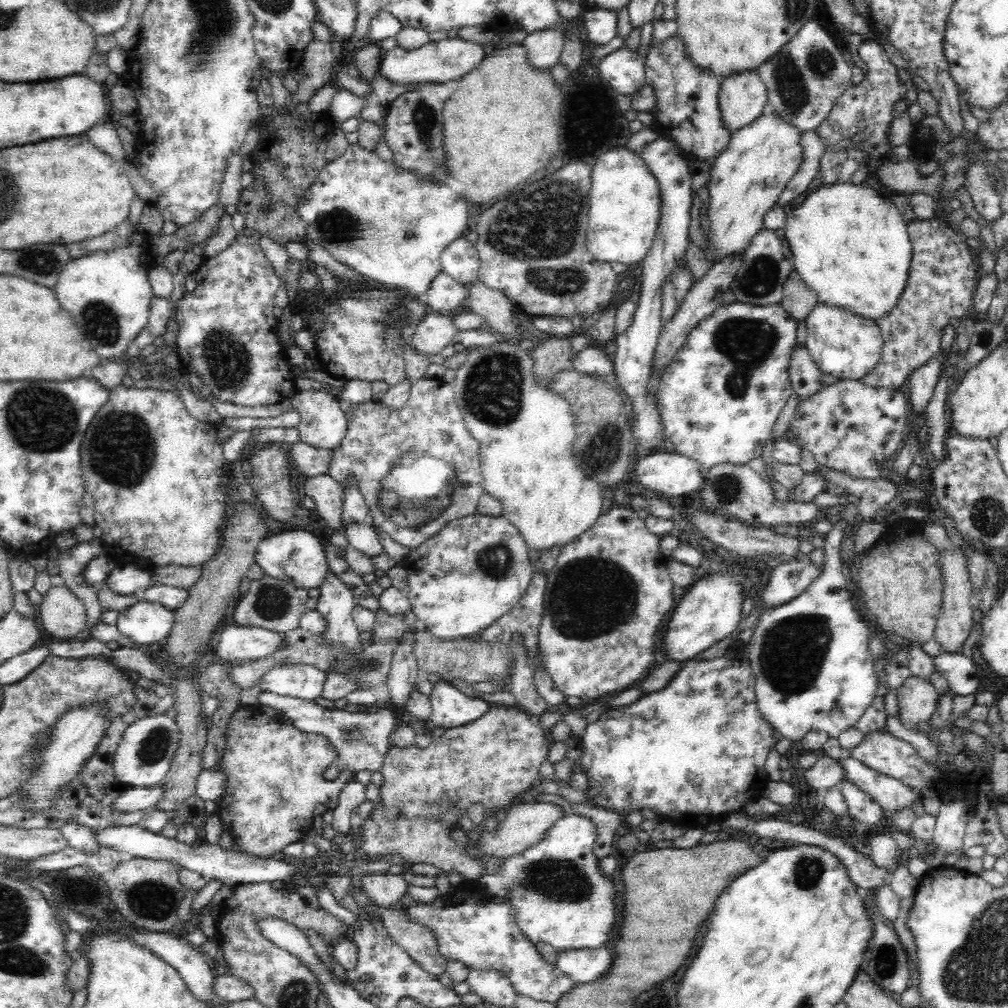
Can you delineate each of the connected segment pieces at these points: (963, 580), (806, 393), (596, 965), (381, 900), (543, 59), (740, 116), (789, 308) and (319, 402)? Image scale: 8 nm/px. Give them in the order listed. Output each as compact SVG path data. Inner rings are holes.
M962 549L953 552L948 550L941 552L941 576L944 587L943 603L941 604L933 638L940 645L942 653L950 655L966 654L962 647L969 637L970 630L972 630L971 593L973 584L969 580L967 557L964 556Z
M797 343L790 356L788 381L793 394L798 397L798 405L825 388L825 383L819 379L821 375L822 372L808 353L806 346Z
M606 948L560 951L555 964L575 984L586 984L599 979L611 967L612 954Z
M366 872L360 878L360 885L361 891L368 895L368 900L378 907L394 907L408 900L406 897L408 884L403 875Z
M559 27L546 28L543 31L534 31L526 35L521 42L527 50L528 62L540 70L551 68L557 62L566 40L566 30Z
M756 68L721 78L719 107L728 131L739 131L758 119L766 102L767 88Z
M795 270L786 279L783 286L782 308L798 322L805 320L807 314L819 303L817 294L812 290Z
M316 390L297 391L289 398L292 409L301 416L300 423L297 428L300 430L300 438L306 444L325 449L335 449L345 437L348 430L348 421L346 413L340 408L340 400L334 393L326 394L326 392Z

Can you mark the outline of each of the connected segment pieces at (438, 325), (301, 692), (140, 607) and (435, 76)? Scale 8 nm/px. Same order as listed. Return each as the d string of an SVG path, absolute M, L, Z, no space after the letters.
M430 311L420 321L418 330L414 334L414 347L420 353L436 359L448 344L453 343L457 332L452 315Z
M280 665L269 670L251 689L238 694L240 705L254 705L259 694L273 692L278 696L296 697L307 701L321 701L327 674L308 665Z
M136 602L128 609L119 611L119 617L117 620L117 627L124 636L132 638L134 642L142 644L145 647L154 644L154 642L165 642L168 638L172 627L174 626L174 613L171 610L166 609L158 602Z
M458 36L442 42L428 42L417 49L403 49L398 46L386 50L380 58L378 74L394 84L409 85L423 83L447 83L452 85L482 62L489 48L476 42L464 42Z

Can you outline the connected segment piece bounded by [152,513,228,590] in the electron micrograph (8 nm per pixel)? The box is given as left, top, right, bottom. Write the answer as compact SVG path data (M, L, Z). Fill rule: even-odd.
M226 513L224 514L224 524L222 526L218 526L218 531L220 531L220 534L218 534L218 544L216 544L216 552L210 556L204 562L204 564L196 564L194 566L159 566L156 568L152 568L155 571L155 575L153 576L153 581L158 583L158 584L166 584L168 586L175 586L178 588L183 588L188 590L191 586L194 586L196 582L198 582L198 579L202 576L202 571L203 571L203 566L208 562L208 561L213 561L215 559L215 554L221 549L221 546L223 545L223 534L225 533L225 526L228 518Z

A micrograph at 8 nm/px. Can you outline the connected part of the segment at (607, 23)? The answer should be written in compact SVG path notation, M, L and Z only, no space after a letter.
M588 9L584 14L584 26L588 40L604 46L617 35L617 11L606 9Z

